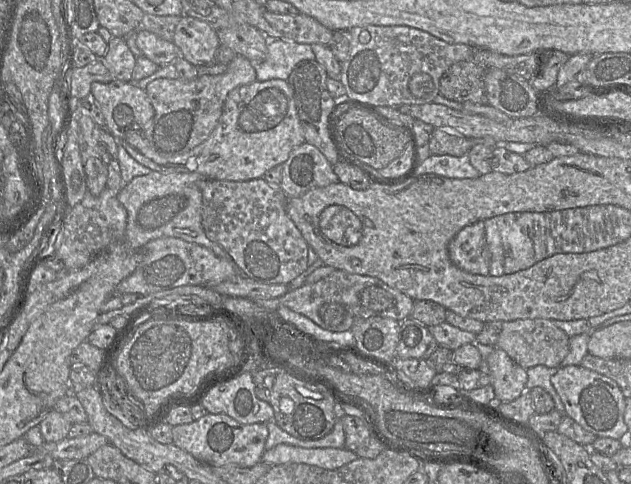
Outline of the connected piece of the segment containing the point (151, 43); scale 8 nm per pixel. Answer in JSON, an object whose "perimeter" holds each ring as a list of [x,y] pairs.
{"perimeter":[[[145,30],[137,34],[136,44],[142,55],[159,67],[173,63],[178,56],[181,56],[179,48],[173,41],[163,40],[157,35]]]}

